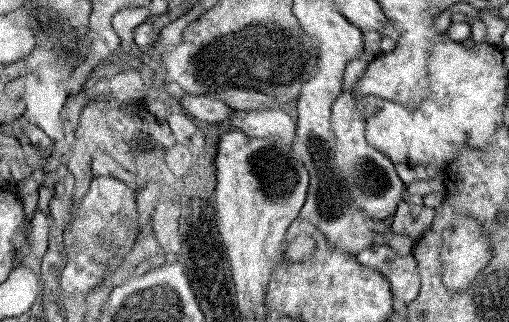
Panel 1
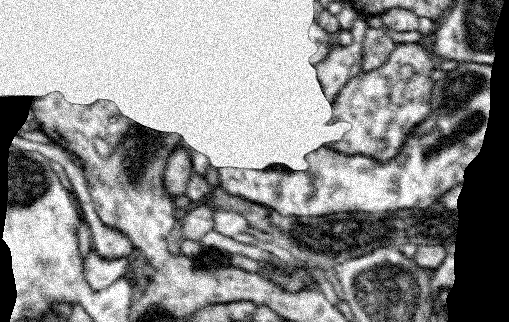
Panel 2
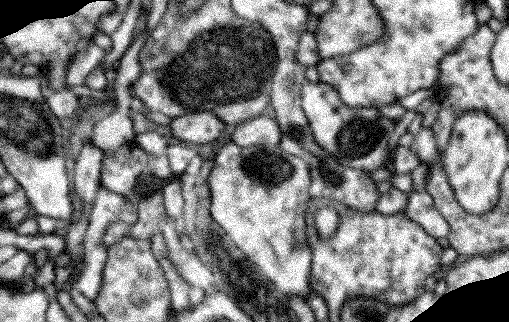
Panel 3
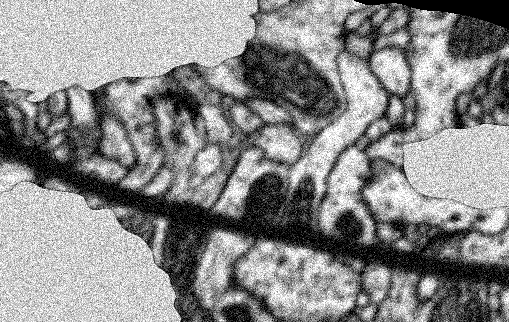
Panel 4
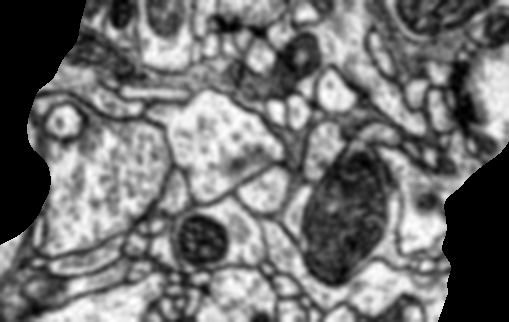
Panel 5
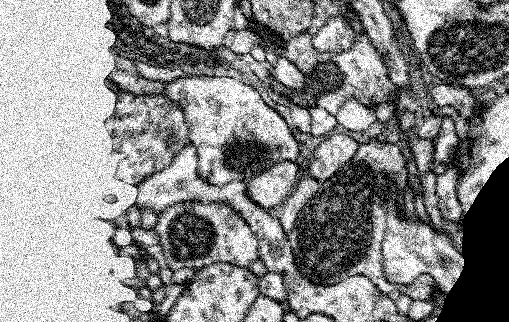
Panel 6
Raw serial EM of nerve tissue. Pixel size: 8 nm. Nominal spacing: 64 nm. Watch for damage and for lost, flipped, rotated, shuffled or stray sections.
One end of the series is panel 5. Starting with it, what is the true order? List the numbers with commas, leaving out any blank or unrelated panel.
5, 6, 3, 1, 4, 2

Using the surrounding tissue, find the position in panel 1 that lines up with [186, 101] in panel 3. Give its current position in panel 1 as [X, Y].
[205, 79]

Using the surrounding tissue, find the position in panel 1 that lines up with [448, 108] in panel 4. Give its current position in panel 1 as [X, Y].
[432, 23]

